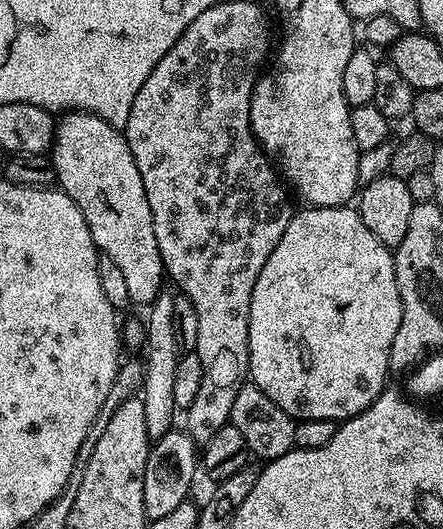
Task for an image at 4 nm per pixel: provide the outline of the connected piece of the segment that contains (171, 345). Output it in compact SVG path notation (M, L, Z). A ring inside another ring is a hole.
M162 294L153 299L148 305L149 317L144 317L145 342L143 345L143 363L145 366L145 381L140 390L143 402L143 415L147 421L147 434L150 441L156 442L163 438L174 427L173 414L178 411L175 404L174 377L179 353L175 342L175 318L171 311L173 296Z

